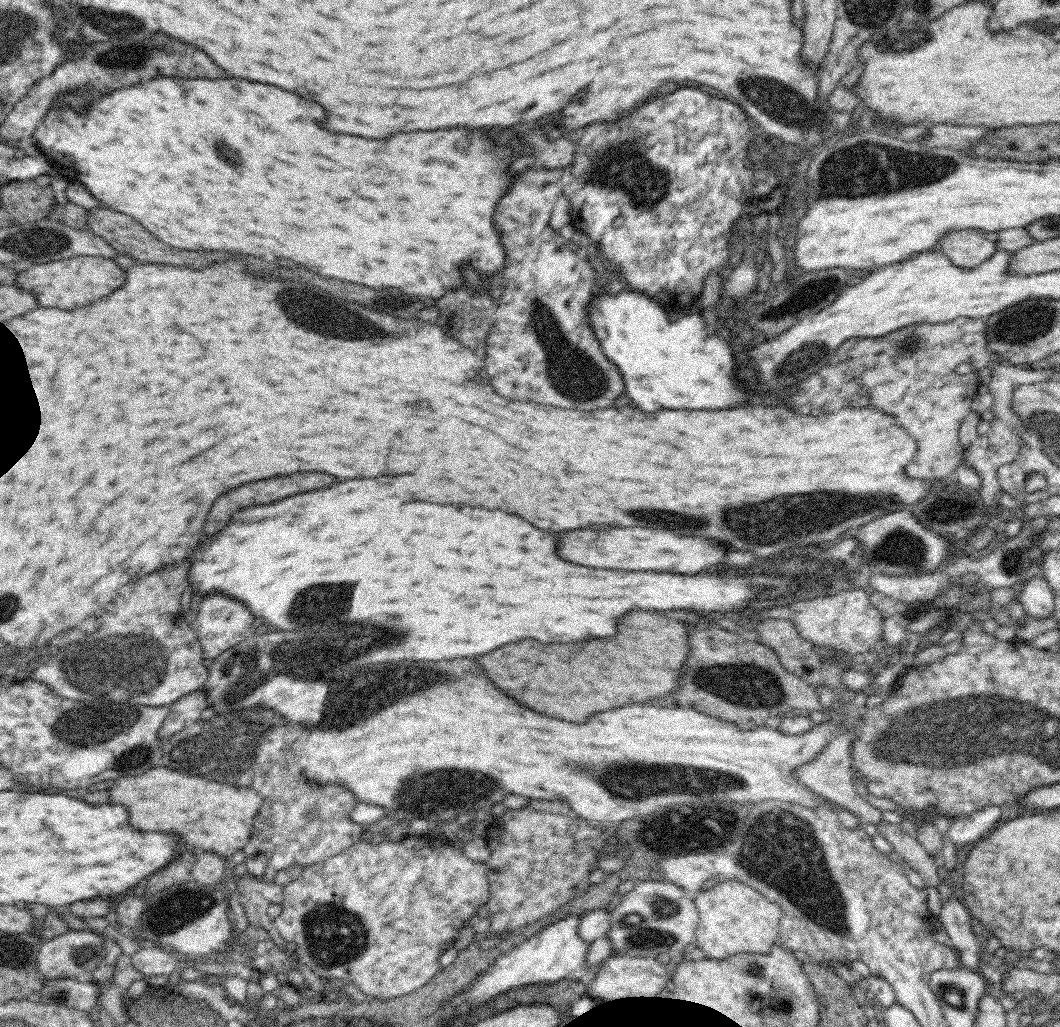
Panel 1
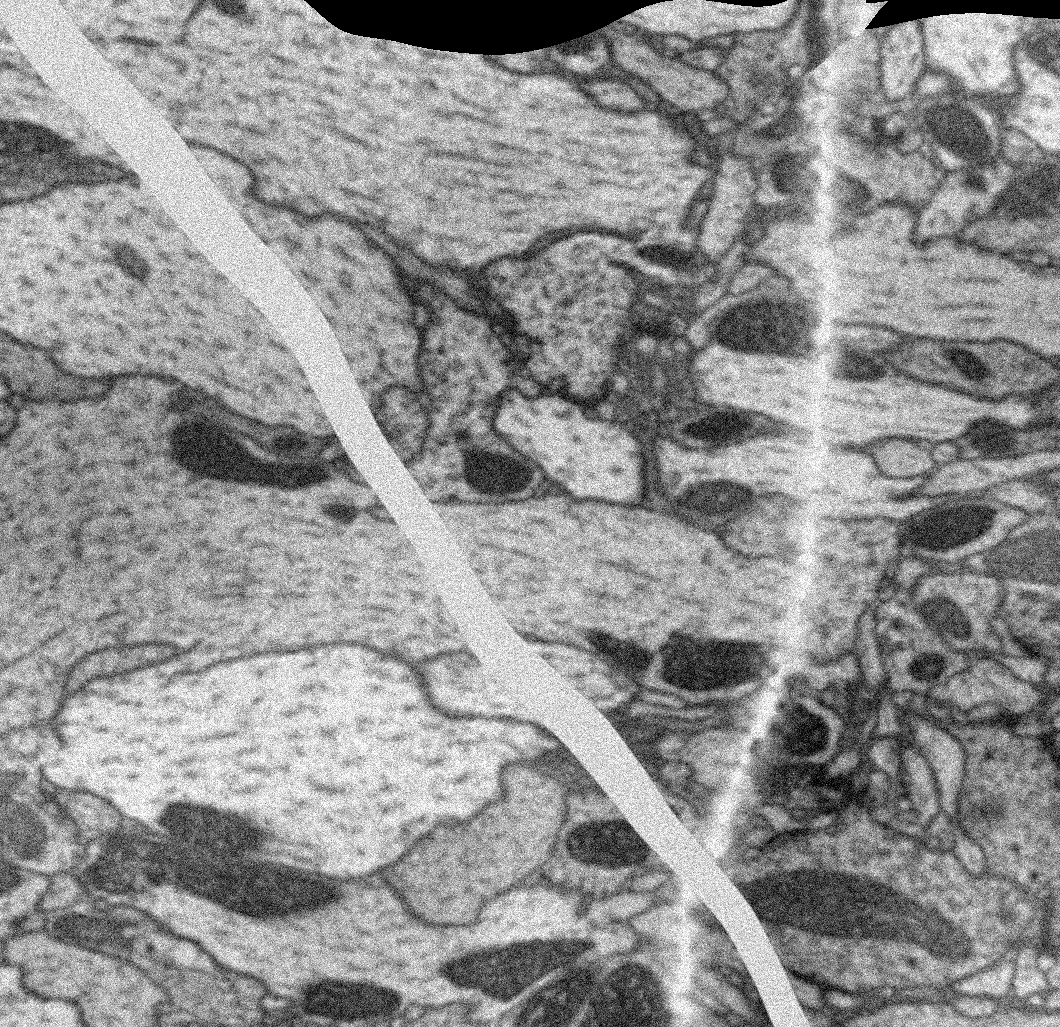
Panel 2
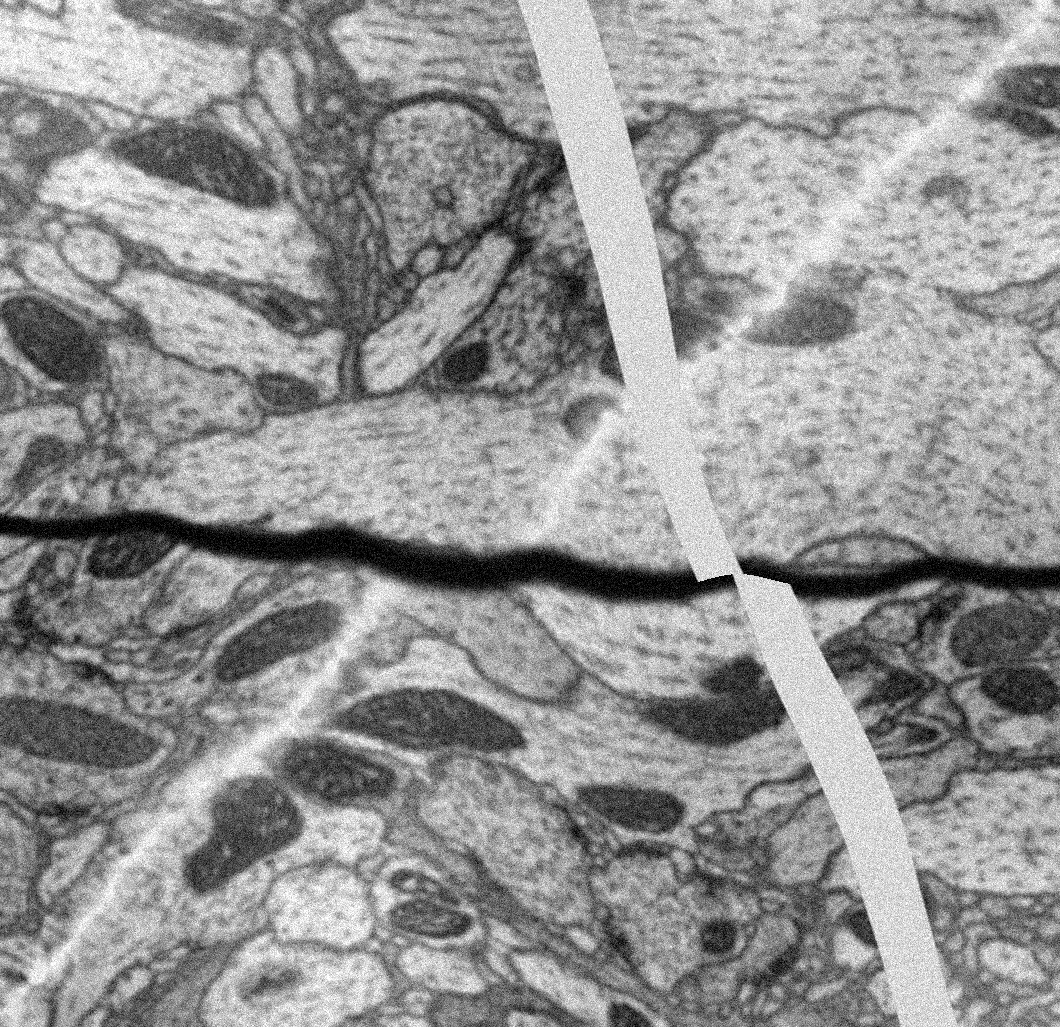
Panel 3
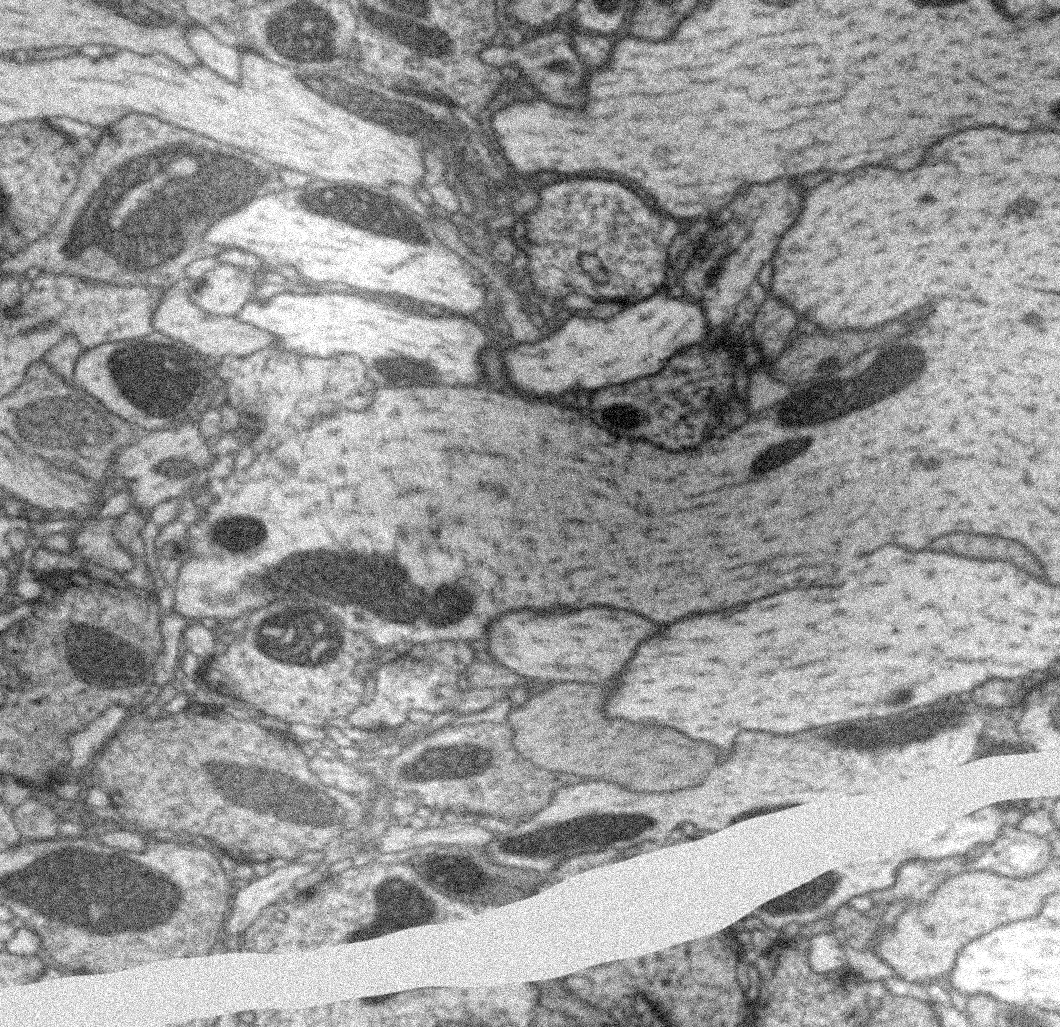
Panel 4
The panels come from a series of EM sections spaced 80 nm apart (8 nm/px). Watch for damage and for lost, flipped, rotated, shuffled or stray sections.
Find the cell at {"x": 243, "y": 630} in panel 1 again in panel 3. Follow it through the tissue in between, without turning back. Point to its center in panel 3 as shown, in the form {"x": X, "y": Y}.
{"x": 895, "y": 623}

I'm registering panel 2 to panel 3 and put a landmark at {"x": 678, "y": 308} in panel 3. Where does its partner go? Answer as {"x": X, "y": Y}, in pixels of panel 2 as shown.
{"x": 325, "y": 459}

